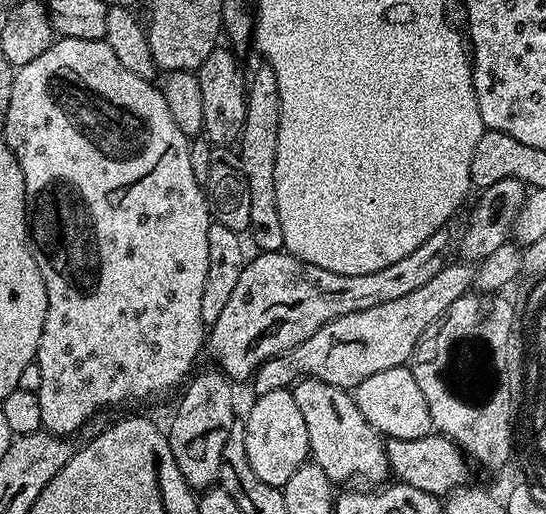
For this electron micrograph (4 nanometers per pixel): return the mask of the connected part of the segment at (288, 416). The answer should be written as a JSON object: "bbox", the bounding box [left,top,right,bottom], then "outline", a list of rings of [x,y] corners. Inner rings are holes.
{"bbox":[244,388,311,488],"outline":[[[290,388],[268,390],[268,394],[258,396],[251,406],[250,413],[244,416],[248,446],[248,462],[256,475],[268,482],[268,486],[281,488],[300,470],[300,466],[311,459],[310,443],[308,442],[308,426],[304,424],[303,415],[296,406],[296,399]]]}

